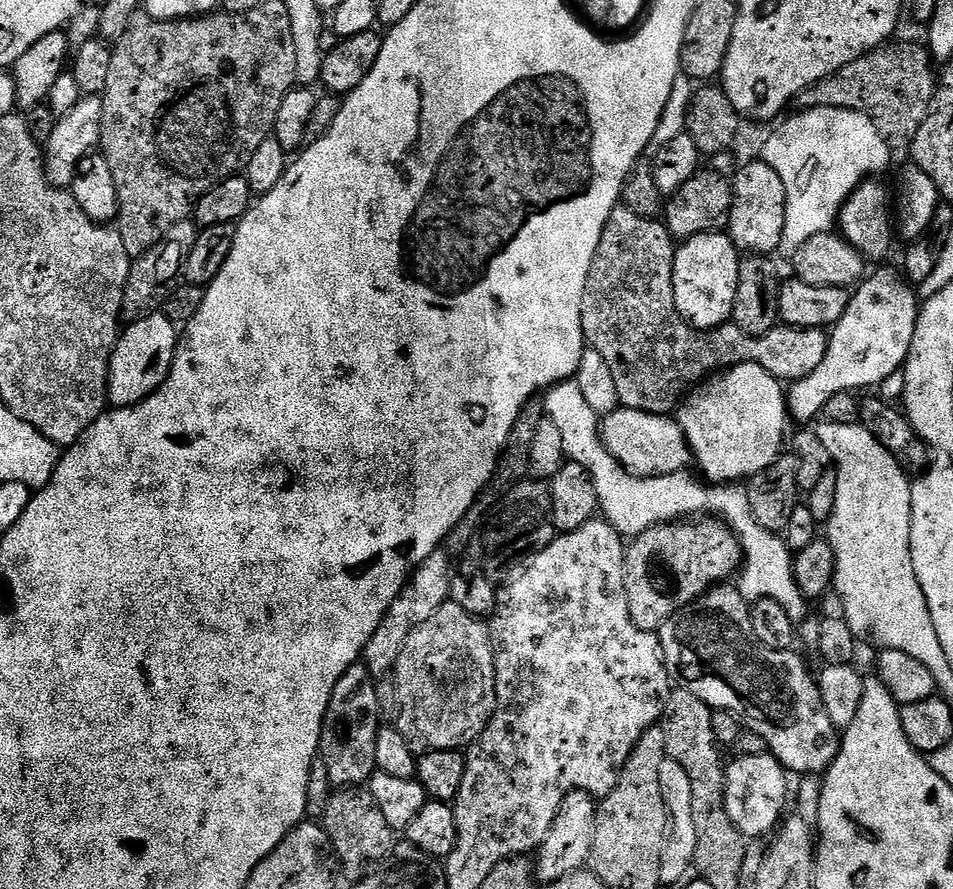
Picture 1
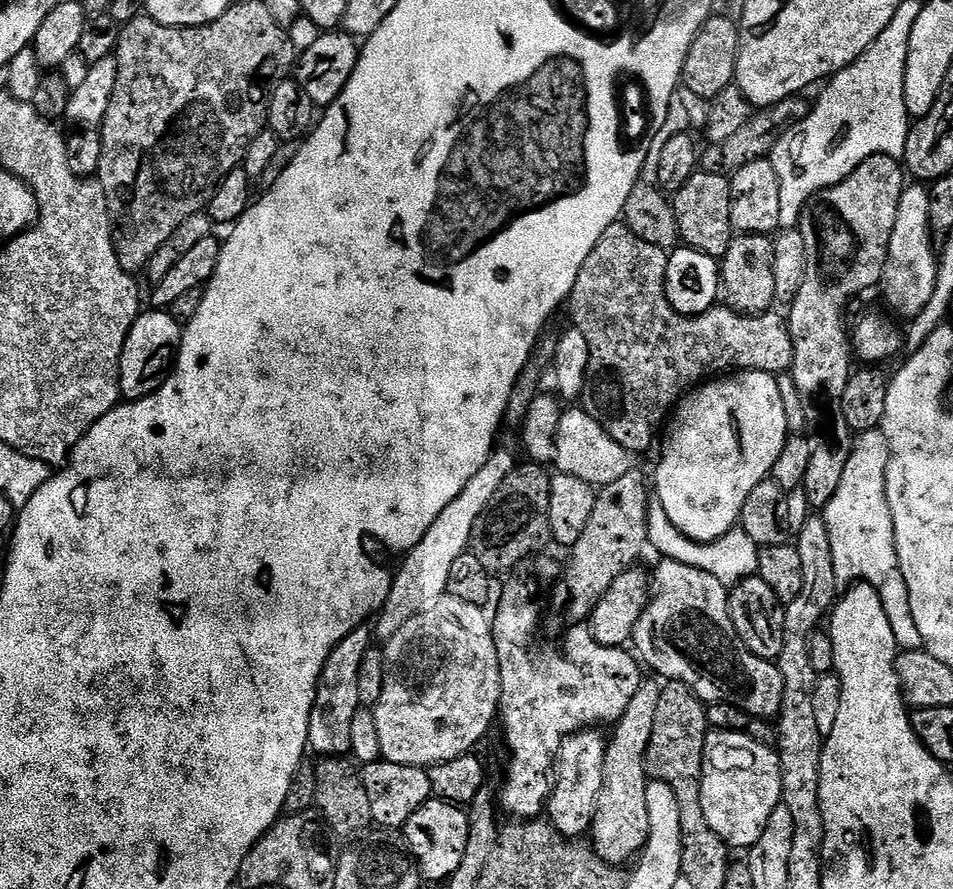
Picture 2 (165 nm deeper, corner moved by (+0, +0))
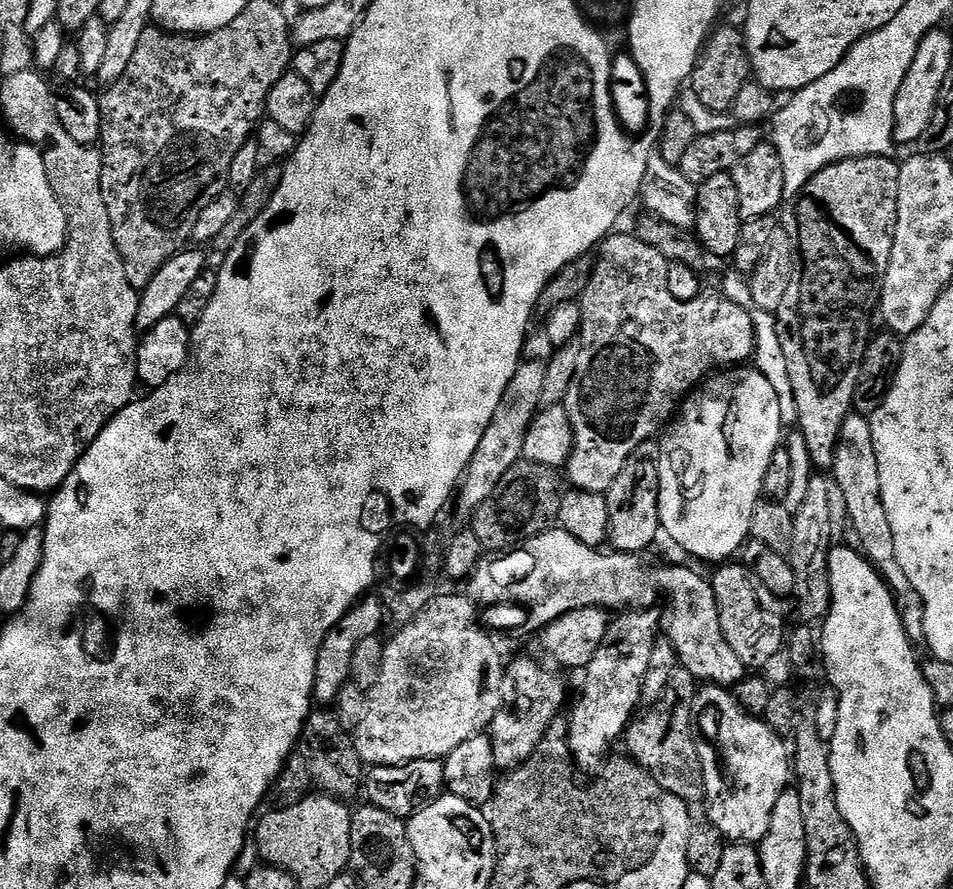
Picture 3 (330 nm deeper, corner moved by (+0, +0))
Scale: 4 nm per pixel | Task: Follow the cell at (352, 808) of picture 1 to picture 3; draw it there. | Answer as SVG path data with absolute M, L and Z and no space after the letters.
M313 710L308 713L308 721L304 723L304 729L300 735L298 753L305 759L313 785L323 795L347 801L348 796L354 795L359 788L361 791L362 781L366 776L366 765L354 746L349 729L340 725L335 711Z

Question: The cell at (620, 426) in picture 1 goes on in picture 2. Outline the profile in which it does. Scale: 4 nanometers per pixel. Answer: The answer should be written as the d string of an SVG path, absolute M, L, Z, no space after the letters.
M572 406L561 411L558 422L558 438L556 439L555 467L566 474L574 474L582 478L582 482L590 482L594 486L603 486L610 482L618 482L622 474L633 471L633 453L628 452L602 427L599 420L590 418L583 407Z

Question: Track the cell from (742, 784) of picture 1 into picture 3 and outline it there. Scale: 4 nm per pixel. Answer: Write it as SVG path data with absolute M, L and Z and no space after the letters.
M708 684L697 691L692 703L692 715L696 738L698 758L704 771L704 802L708 810L708 823L719 830L728 842L759 845L770 830L770 814L778 798L790 787L790 777L794 768L790 763L790 748L785 737L780 736L763 719L751 716L732 696L727 687Z

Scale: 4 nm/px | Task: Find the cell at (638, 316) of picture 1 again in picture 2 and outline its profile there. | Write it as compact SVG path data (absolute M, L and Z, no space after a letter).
M623 222L614 223L608 227L606 234L602 234L602 238L598 238L598 246L594 246L594 250L590 250L586 262L578 270L578 278L572 287L572 295L566 301L566 308L572 311L571 323L585 336L586 342L590 346L590 366L588 367L586 382L584 383L582 407L584 411L590 414L590 418L600 421L602 427L610 434L610 438L614 438L614 442L618 442L618 446L622 446L633 454L644 452L651 446L652 439L656 436L656 431L660 427L660 431L665 427L666 417L675 409L681 397L693 386L699 385L709 378L716 378L721 374L731 373L733 370L784 374L791 369L794 362L794 346L790 338L790 330L785 317L783 315L775 316L775 311L769 310L763 315L755 316L738 313L727 306L714 307L708 312L703 312L701 316L683 316L674 311L668 301L668 295L664 292L668 258L669 253L665 249L658 246L650 246L650 242L642 242L642 238L638 238L638 234L631 232L627 224Z

